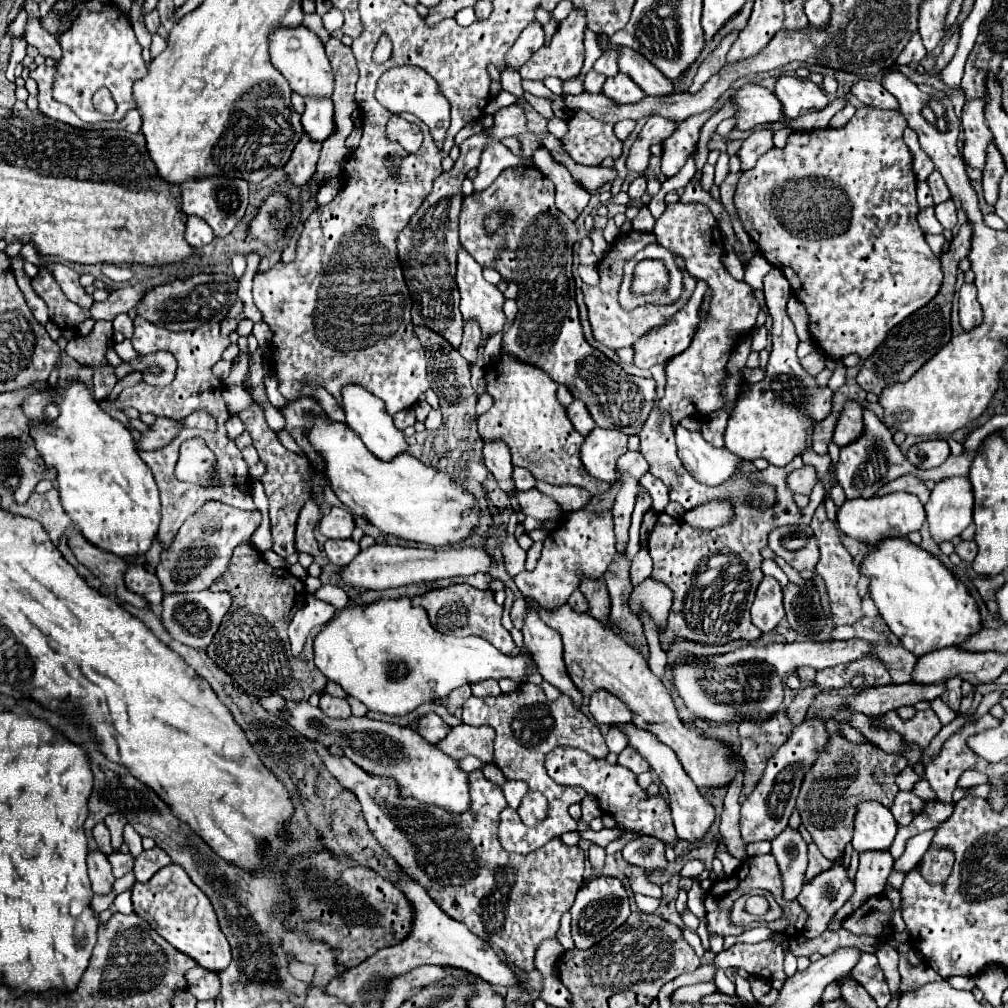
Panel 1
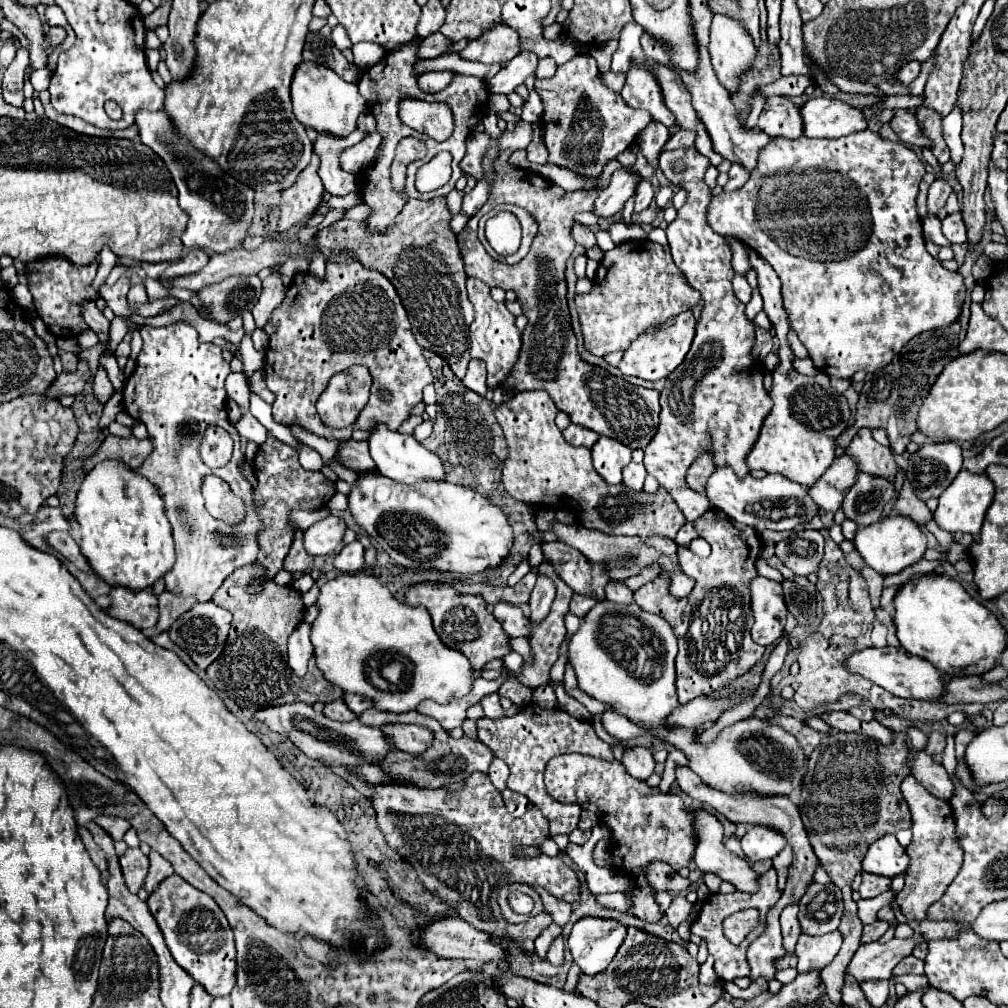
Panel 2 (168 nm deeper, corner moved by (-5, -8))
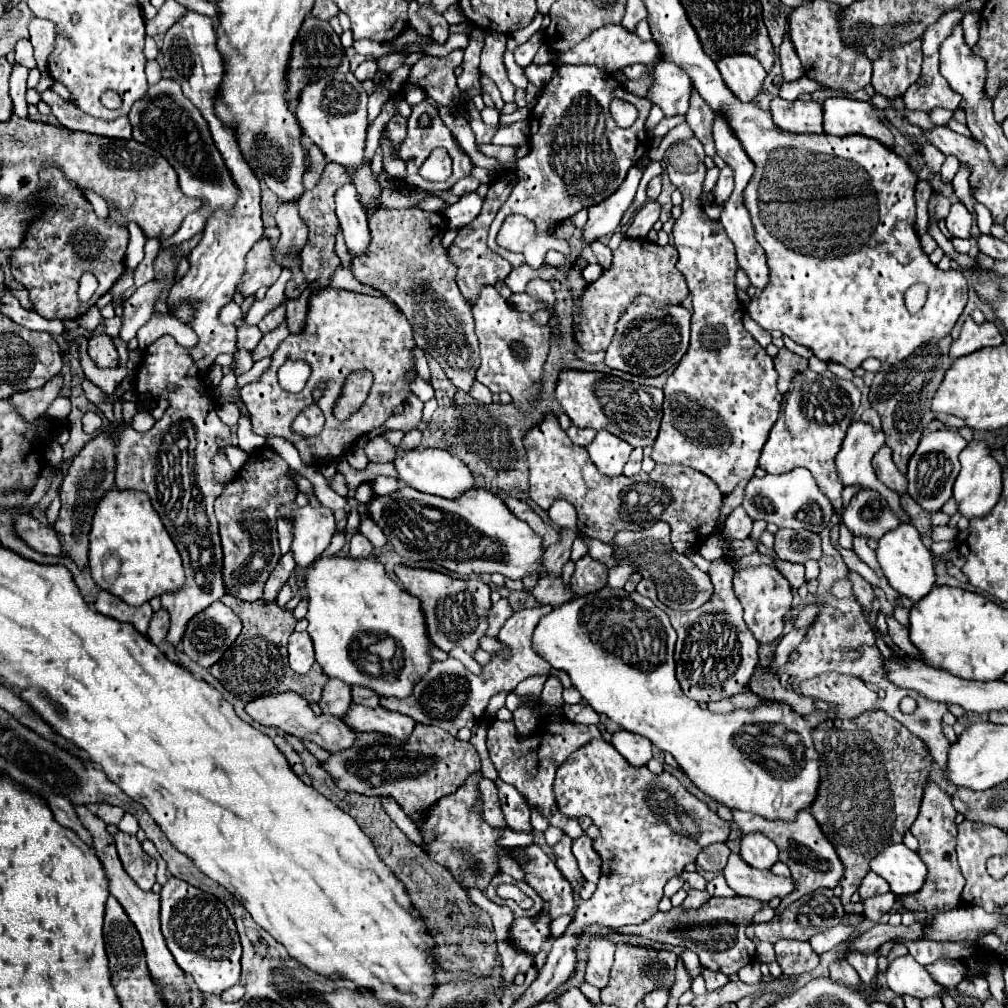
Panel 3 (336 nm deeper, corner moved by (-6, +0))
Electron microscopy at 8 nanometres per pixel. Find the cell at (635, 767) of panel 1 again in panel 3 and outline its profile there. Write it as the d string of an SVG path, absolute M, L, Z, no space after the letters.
M619 731L613 733L611 745L633 765L633 767L643 767L647 761L653 757L651 753L651 741L639 735L631 735L629 731Z

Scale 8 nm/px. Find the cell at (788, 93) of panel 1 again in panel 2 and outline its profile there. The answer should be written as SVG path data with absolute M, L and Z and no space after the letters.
M812 97L802 105L806 137L844 137L868 129L860 109L854 109L834 97Z

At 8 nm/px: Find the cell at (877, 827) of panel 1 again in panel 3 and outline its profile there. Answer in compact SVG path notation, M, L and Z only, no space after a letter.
M893 843L877 853L871 859L871 871L881 875L897 897L919 891L923 877L927 875L927 867L921 857L903 843Z

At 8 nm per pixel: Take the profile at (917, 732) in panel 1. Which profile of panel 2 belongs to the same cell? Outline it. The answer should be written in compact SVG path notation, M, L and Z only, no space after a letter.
M932 733L928 737L928 747L926 747L926 753L942 753L946 747L946 735L942 733Z

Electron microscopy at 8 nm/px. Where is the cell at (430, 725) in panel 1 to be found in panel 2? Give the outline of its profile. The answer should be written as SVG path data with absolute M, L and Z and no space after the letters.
M384 725L382 733L390 739L390 743L394 743L396 749L406 753L422 753L432 741L430 731L418 725Z

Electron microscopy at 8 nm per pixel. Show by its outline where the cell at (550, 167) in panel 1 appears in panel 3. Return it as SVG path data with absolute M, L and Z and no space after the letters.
M593 241L593 243L591 243L591 249L593 249L599 265L601 265L603 269L607 269L607 267L611 265L611 249L609 249L607 245L603 245L601 241Z

